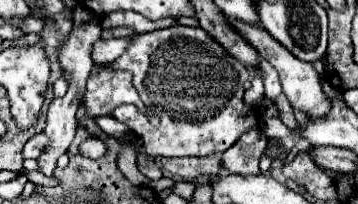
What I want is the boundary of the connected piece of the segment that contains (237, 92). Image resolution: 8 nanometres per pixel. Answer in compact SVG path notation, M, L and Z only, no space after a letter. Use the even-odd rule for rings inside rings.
M172 26L166 30L154 30L146 34L134 34L128 38L128 48L114 62L104 64L110 70L132 72L132 84L138 90L142 102L150 112L160 118L158 126L152 126L148 114L140 112L134 104L122 104L112 110L112 118L126 124L134 134L144 140L144 152L148 156L210 156L226 152L238 142L244 132L260 128L260 112L254 104L244 102L244 82L250 78L246 66L228 54L206 30L190 26Z

